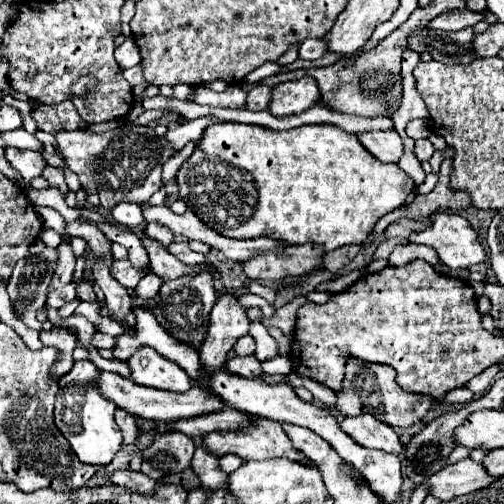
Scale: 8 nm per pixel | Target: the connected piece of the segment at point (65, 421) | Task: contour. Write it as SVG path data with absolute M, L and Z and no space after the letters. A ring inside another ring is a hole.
M75 361L71 371L59 379L55 399L55 425L69 441L75 455L89 465L107 465L121 449L121 431L115 425L115 405L97 387L101 371L91 361Z

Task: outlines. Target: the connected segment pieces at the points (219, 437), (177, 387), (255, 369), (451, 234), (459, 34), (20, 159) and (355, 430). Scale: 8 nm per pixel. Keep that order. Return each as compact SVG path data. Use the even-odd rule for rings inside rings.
M259 419L253 427L245 429L245 431L239 431L239 433L209 433L209 435L201 436L201 443L203 447L221 457L221 455L227 455L227 453L233 453L233 455L239 455L241 459L249 461L249 459L273 459L273 457L285 457L285 459L293 459L293 461L303 461L303 463L309 463L307 457L303 457L289 441L287 433L283 431L283 427L279 425L279 421L271 421L271 419Z
M143 347L141 355L131 355L127 361L131 369L131 379L137 385L165 389L165 391L187 391L191 387L191 379L179 365L167 361L153 349Z
M247 355L247 357L233 357L227 361L227 369L243 375L243 377L259 377L263 373L261 369L261 361L255 355Z
M433 213L431 225L419 233L411 233L409 241L433 247L441 263L451 269L467 269L469 265L485 261L485 251L475 229L461 215Z
M465 27L461 31L419 29L419 33L409 37L409 49L415 49L417 53L427 51L435 61L445 65L469 65L481 59L475 55L473 39L473 27Z
M5 149L5 157L11 163L13 169L17 169L25 181L25 185L29 187L29 183L41 175L43 167L45 167L45 159L43 155L29 151L29 149Z
M357 415L357 417L345 417L339 427L351 435L351 439L367 449L379 449L385 453L401 455L403 443L399 441L399 435L393 431L391 425L385 425L373 415Z

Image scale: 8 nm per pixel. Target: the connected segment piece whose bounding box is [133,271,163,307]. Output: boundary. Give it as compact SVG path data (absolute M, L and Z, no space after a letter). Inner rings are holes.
M149 271L149 273L139 281L139 285L135 287L137 299L133 299L133 307L135 307L135 305L141 305L141 301L147 299L147 297L155 297L155 295L159 293L161 285L163 285L163 279Z

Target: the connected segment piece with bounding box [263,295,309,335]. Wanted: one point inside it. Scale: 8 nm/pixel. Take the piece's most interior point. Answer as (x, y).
(285, 317)

